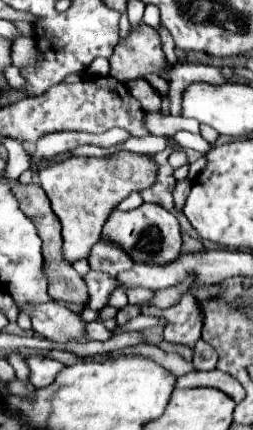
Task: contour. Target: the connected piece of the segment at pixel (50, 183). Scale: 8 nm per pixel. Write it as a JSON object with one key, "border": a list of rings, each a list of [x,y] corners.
{"border":[[[117,153],[109,159],[97,157],[63,157],[63,161],[47,163],[39,169],[39,179],[51,201],[55,215],[63,225],[63,253],[67,261],[89,257],[91,247],[101,237],[101,227],[111,211],[131,193],[147,189],[155,183],[155,163],[145,155]]]}

